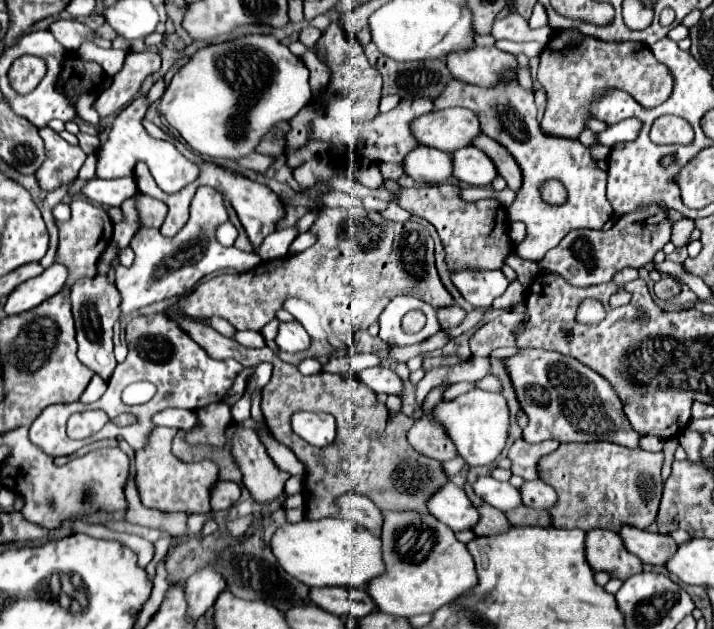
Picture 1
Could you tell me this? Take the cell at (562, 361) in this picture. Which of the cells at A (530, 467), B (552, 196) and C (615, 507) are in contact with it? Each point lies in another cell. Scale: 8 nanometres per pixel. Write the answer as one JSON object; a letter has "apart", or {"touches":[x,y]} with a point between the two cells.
{"A":{"touches":[541,441]},"B":"apart","C":{"touches":[601,441]}}

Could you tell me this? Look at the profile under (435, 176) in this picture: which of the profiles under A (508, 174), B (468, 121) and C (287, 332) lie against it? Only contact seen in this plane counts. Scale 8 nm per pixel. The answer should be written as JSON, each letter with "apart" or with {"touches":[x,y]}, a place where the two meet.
{"A":"apart","B":{"touches":[436,148]},"C":"apart"}

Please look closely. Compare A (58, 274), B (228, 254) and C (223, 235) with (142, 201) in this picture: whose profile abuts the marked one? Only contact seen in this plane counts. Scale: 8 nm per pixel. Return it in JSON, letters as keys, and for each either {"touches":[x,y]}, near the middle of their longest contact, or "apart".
{"A":"apart","B":{"touches":[150,227]},"C":"apart"}

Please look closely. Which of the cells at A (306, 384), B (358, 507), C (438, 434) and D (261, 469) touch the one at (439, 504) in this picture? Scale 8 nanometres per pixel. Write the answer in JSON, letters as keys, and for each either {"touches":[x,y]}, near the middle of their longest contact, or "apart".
{"A":{"touches":[432,495]},"B":"apart","C":"apart","D":"apart"}

